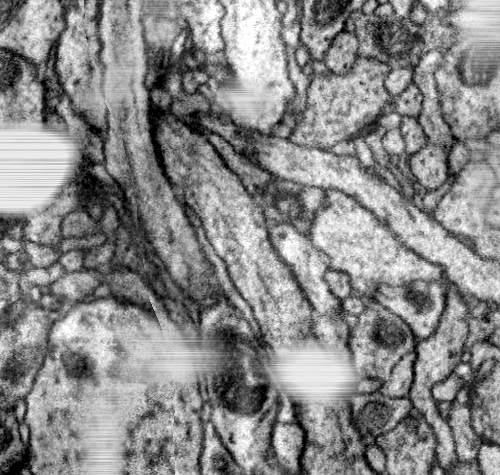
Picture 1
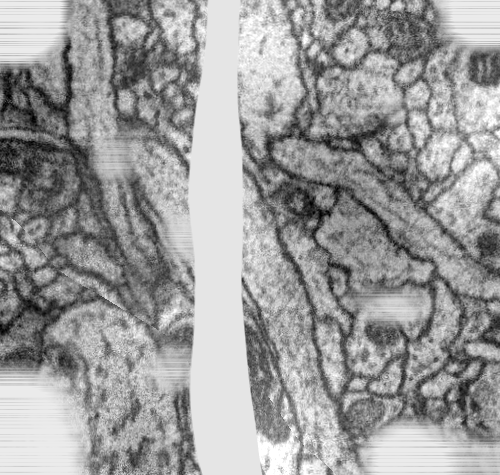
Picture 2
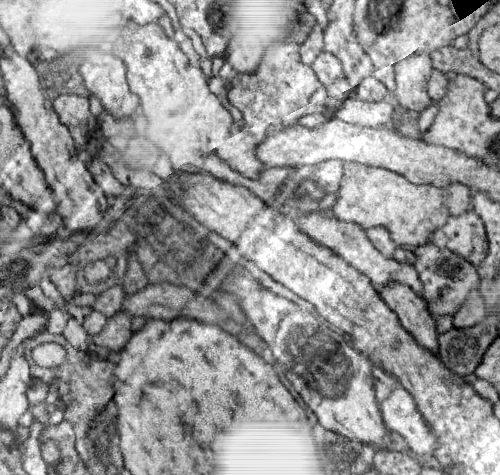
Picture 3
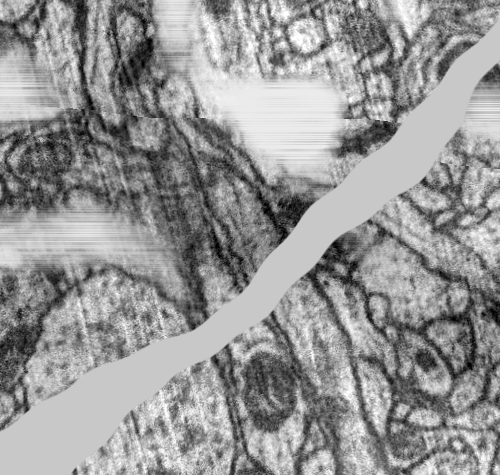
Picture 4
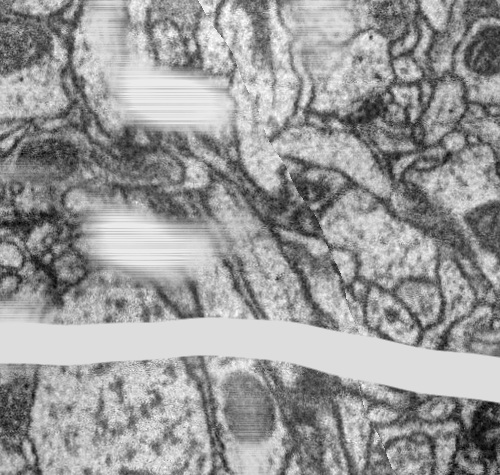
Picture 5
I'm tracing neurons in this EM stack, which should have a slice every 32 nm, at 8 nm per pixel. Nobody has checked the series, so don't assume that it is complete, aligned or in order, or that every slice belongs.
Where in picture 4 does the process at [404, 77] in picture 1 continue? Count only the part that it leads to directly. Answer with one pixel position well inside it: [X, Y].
[378, 61]

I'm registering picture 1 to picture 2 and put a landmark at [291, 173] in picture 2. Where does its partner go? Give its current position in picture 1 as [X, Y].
[283, 176]

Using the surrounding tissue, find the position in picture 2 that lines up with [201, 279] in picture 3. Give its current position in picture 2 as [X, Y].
[126, 245]

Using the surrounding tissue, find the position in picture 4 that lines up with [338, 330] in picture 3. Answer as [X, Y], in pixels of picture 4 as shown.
[299, 374]

